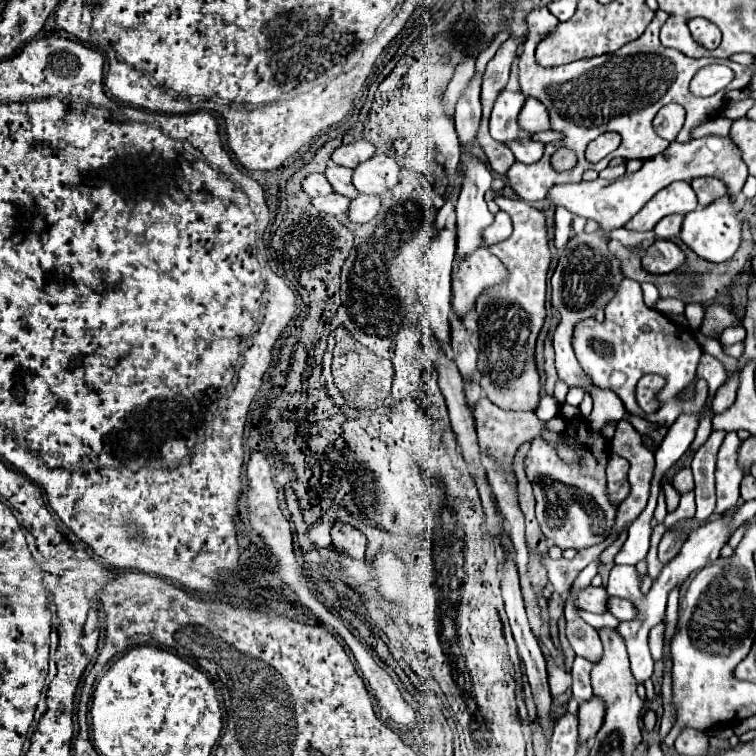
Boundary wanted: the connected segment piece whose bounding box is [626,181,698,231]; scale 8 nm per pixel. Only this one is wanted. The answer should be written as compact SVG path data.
M676 181L664 189L660 189L642 211L626 223L626 229L632 231L650 231L654 225L666 215L686 215L696 209L696 193L692 191L688 181Z

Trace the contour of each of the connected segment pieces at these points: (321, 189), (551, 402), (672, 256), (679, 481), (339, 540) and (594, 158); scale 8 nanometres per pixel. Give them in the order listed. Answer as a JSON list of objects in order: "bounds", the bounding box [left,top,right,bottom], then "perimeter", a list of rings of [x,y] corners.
[{"bounds":[302,173,332,197],"perimeter":[[[312,173],[312,175],[308,175],[308,177],[302,181],[302,189],[304,189],[310,197],[332,193],[332,185],[328,183],[328,179],[326,179],[322,173]]]},{"bounds":[536,395,560,419],"perimeter":[[[554,395],[542,397],[536,415],[540,415],[540,419],[544,419],[544,415],[546,415],[546,413],[552,413],[552,411],[560,411],[560,403],[556,401],[556,397],[554,397]]]},{"bounds":[642,239,684,275],"perimeter":[[[656,239],[646,249],[646,253],[642,255],[642,267],[648,273],[654,273],[654,275],[658,275],[658,273],[672,273],[682,263],[684,263],[684,253],[672,241]]]},{"bounds":[672,467,694,495],"perimeter":[[[686,467],[686,469],[678,471],[678,473],[674,475],[674,479],[672,479],[672,487],[674,487],[674,489],[680,493],[680,495],[684,495],[684,493],[692,491],[692,489],[694,489],[692,469],[690,469],[690,467]]]},{"bounds":[332,523,366,559],"perimeter":[[[334,523],[332,525],[332,547],[338,553],[344,553],[352,559],[364,559],[366,553],[366,537],[344,523]]]},{"bounds":[586,133,620,163],"perimeter":[[[602,133],[600,137],[596,137],[594,141],[588,143],[588,147],[586,147],[586,159],[590,163],[598,163],[608,153],[612,153],[618,145],[620,145],[620,135],[616,135],[616,133]]]}]

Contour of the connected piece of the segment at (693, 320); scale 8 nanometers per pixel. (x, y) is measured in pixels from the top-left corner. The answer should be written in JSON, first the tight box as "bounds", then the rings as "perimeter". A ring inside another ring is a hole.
{"bounds":[684,303,704,331],"perimeter":[[[690,303],[685,307],[684,315],[692,330],[698,331],[704,319],[704,309],[700,303]]]}

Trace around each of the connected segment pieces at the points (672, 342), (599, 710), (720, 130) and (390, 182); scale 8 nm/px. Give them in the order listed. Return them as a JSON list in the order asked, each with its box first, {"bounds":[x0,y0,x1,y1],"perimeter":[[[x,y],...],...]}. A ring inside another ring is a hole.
[{"bounds":[572,279,708,425],"perimeter":[[[624,279],[618,287],[616,297],[606,307],[606,321],[598,323],[596,319],[584,319],[574,327],[572,335],[572,349],[576,353],[576,359],[580,361],[586,375],[592,377],[592,381],[602,389],[612,389],[624,403],[624,407],[638,415],[642,413],[638,409],[636,397],[634,397],[634,383],[646,373],[664,373],[666,387],[660,393],[660,409],[652,415],[642,413],[644,419],[650,423],[664,423],[672,425],[678,415],[682,413],[696,413],[704,407],[708,385],[704,379],[696,377],[696,367],[702,355],[702,349],[694,337],[694,333],[668,319],[664,313],[646,307],[642,299],[642,289],[638,281]],[[620,371],[626,375],[626,381],[622,387],[614,387],[610,383],[610,373]],[[692,383],[696,383],[696,393],[692,399],[680,399],[682,391],[688,389]]]},{"bounds":[578,697,606,739],"perimeter":[[[592,697],[590,701],[580,703],[578,733],[582,739],[588,739],[598,733],[598,729],[602,727],[602,721],[604,721],[604,709],[606,709],[604,701],[600,701],[598,697]]]},{"bounds":[692,117,732,139],"perimeter":[[[716,117],[716,119],[706,121],[706,123],[702,123],[700,127],[696,127],[696,129],[692,131],[692,137],[693,139],[707,135],[724,135],[724,137],[726,137],[726,135],[730,133],[730,125],[732,125],[730,119],[726,119],[726,117]]]},{"bounds":[352,155,400,195],"perimeter":[[[374,155],[368,161],[354,167],[352,183],[358,189],[358,193],[380,195],[398,183],[398,175],[400,167],[392,157]]]}]

